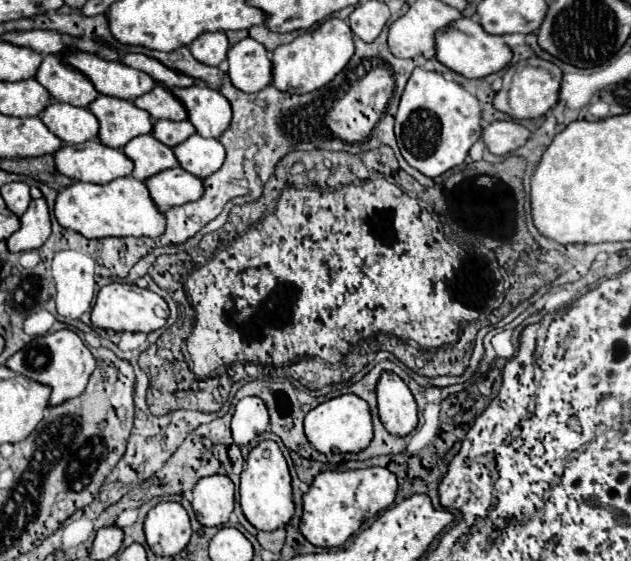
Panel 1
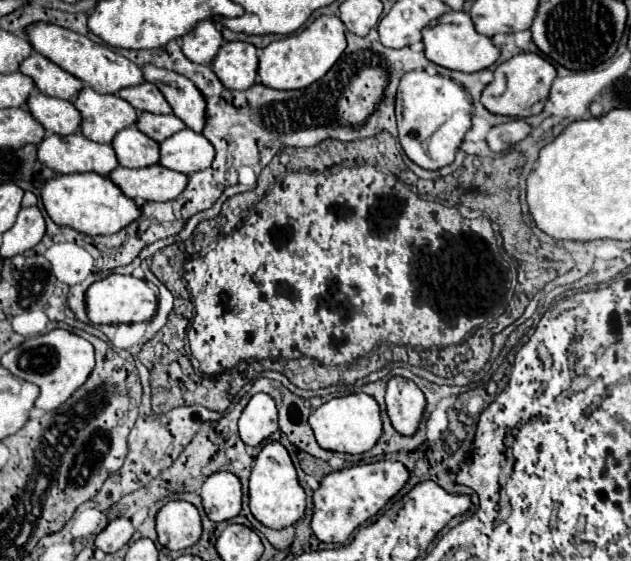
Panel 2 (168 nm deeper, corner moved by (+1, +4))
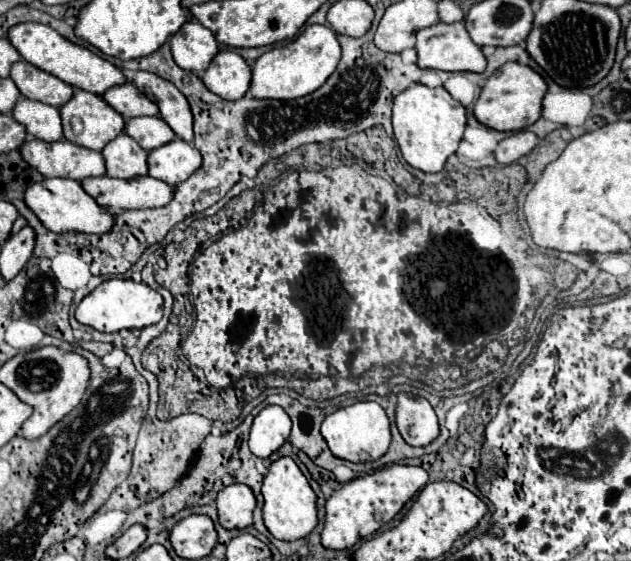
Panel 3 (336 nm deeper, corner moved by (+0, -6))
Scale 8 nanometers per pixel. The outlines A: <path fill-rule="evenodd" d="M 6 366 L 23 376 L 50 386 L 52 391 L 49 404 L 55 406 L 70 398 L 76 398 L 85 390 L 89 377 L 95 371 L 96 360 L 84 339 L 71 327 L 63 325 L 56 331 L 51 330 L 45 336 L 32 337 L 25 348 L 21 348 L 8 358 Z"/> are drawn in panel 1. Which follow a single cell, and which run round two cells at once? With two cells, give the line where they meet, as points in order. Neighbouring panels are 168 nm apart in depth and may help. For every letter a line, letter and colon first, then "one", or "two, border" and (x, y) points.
A: one

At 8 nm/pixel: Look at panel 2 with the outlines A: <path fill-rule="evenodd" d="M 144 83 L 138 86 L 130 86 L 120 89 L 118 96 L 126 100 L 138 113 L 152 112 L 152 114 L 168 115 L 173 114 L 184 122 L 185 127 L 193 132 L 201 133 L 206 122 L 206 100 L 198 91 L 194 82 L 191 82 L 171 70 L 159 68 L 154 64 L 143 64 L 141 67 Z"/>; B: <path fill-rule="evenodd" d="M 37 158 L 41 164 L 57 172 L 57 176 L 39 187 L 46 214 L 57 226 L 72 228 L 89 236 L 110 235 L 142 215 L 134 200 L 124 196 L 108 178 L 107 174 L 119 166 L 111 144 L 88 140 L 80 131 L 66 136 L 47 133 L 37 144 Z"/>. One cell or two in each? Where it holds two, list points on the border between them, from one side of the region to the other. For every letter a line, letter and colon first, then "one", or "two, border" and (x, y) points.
A: two, border (144, 81), (149, 81), (157, 88), (171, 108), (172, 113)
B: two, border (57, 174), (95, 171), (106, 175)

